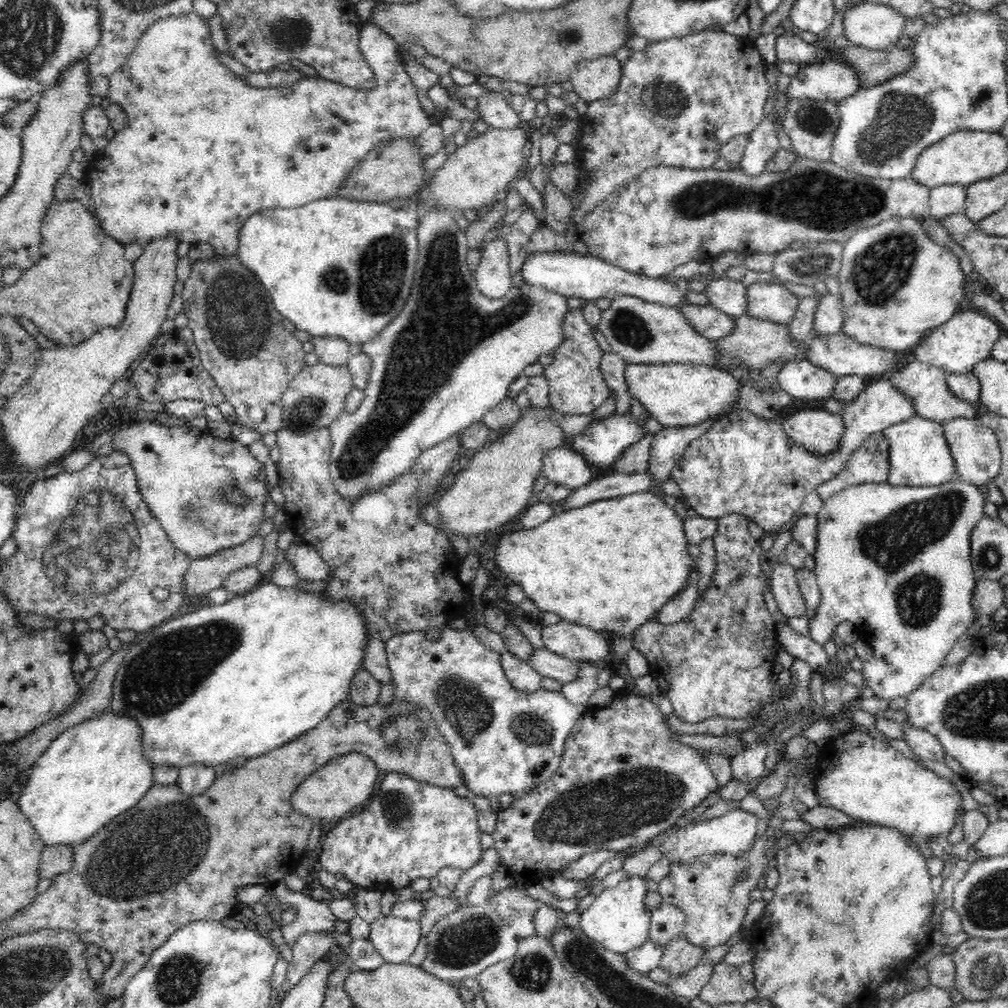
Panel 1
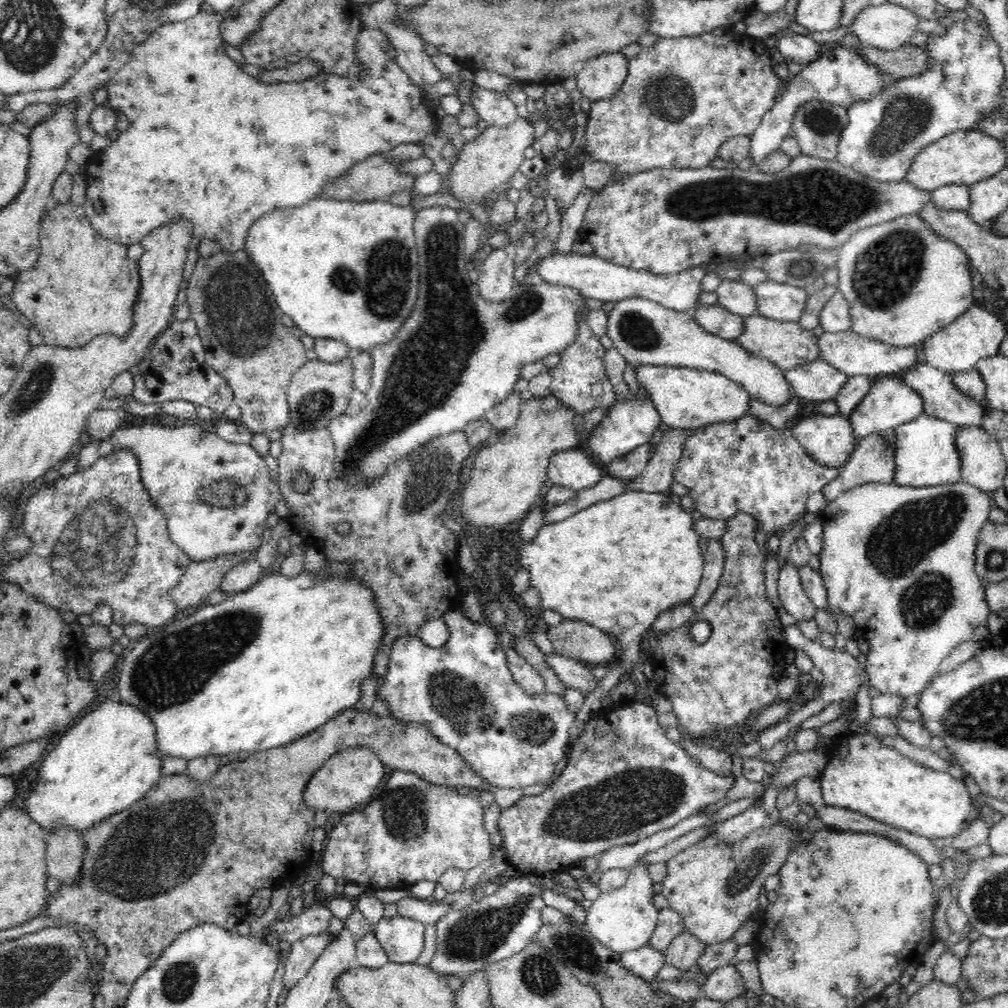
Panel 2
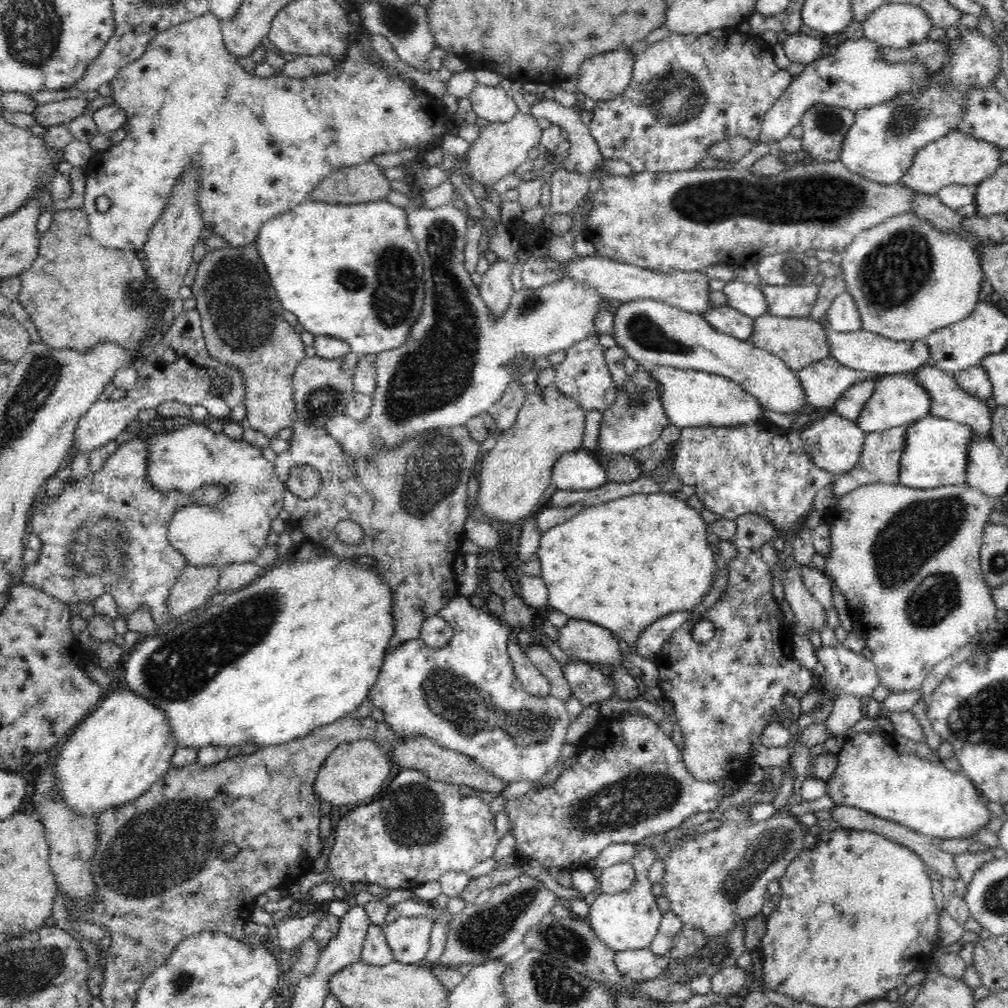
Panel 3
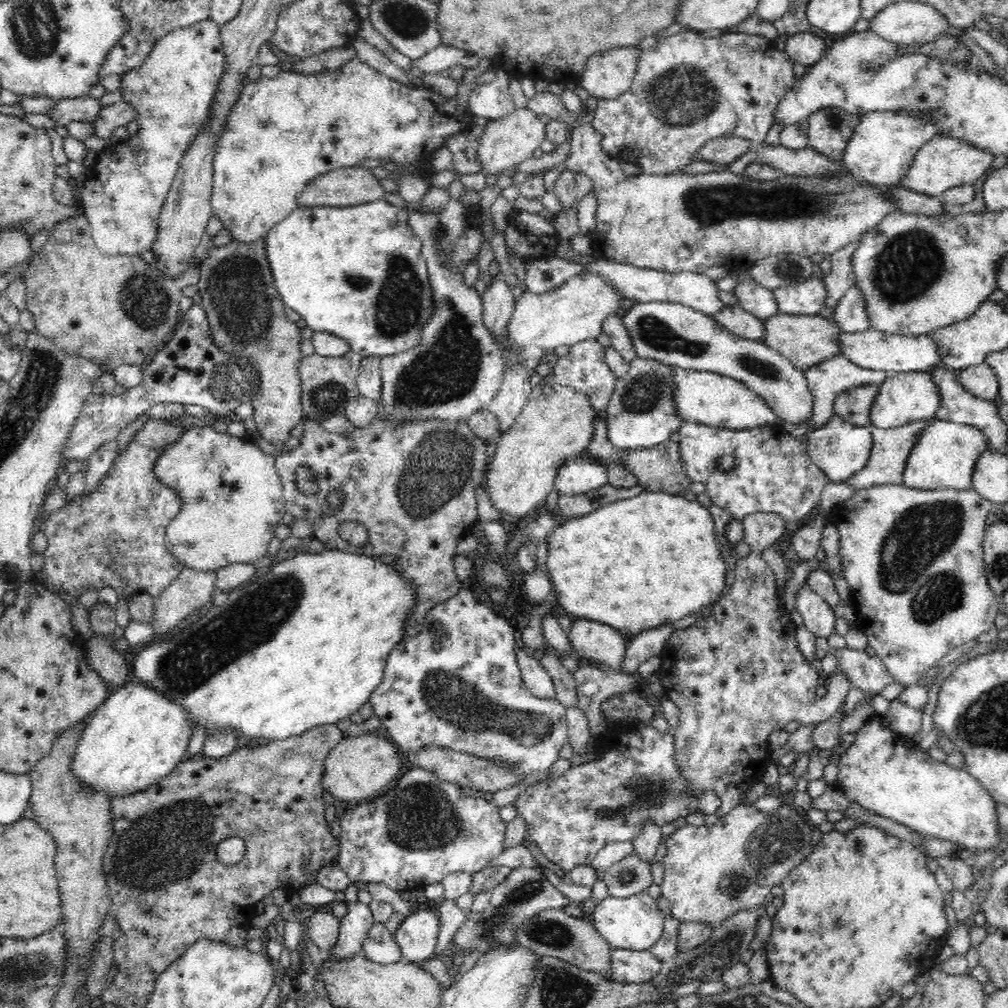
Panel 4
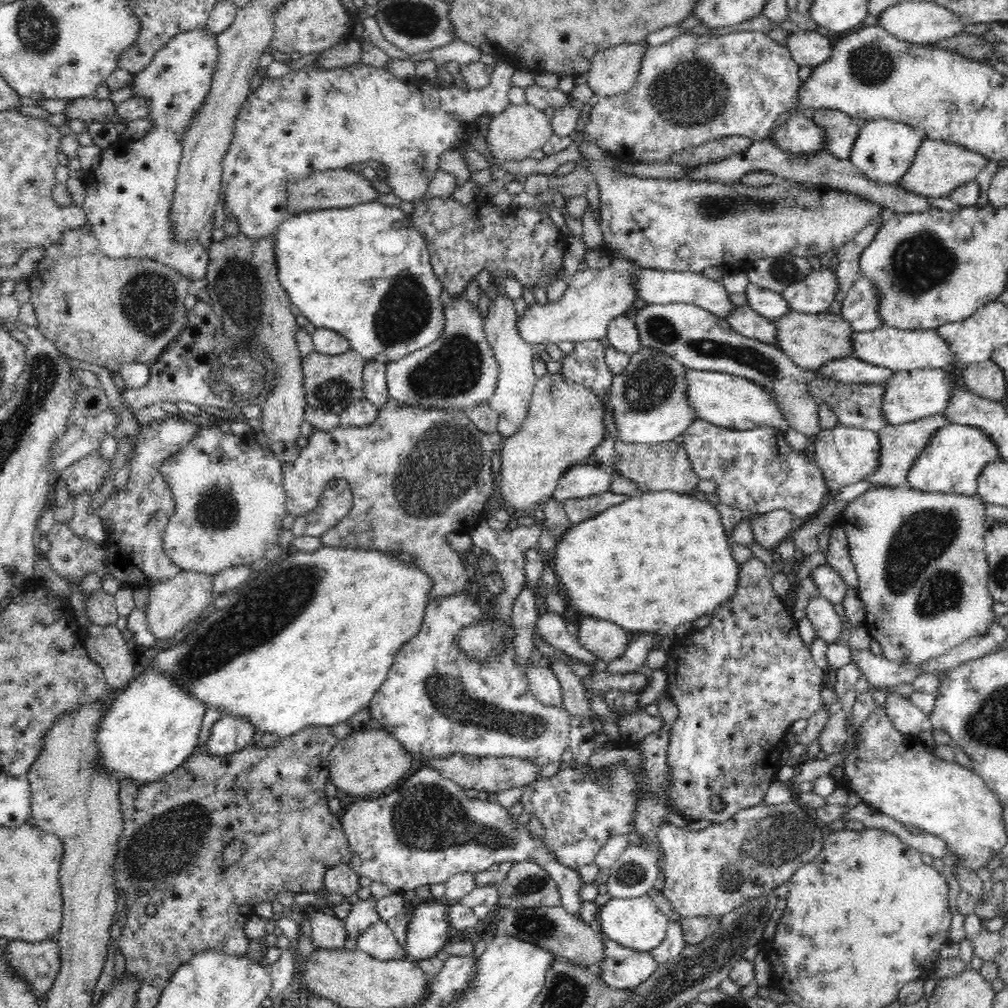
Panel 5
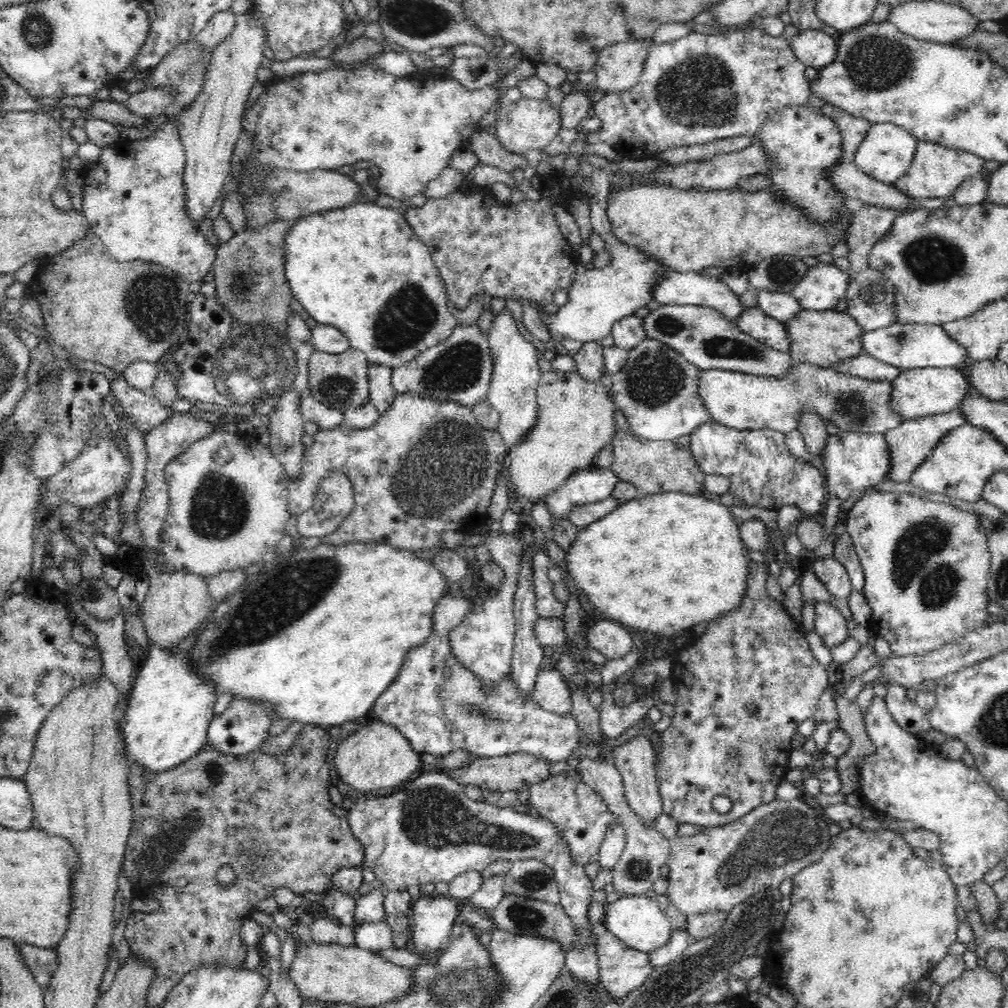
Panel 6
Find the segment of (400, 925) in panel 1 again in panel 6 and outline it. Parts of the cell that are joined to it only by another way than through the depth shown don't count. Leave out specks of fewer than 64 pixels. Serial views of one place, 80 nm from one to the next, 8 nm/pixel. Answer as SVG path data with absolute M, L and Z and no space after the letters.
M429 895L418 899L409 911L413 953L429 958L437 954L443 947L446 947L461 906L460 900L446 895L438 897Z

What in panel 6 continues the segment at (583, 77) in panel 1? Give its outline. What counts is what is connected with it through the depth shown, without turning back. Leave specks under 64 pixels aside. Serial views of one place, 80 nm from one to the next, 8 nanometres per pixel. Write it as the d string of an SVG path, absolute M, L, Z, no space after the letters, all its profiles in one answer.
M652 39L618 42L599 52L595 67L595 88L602 93L631 90L641 77Z

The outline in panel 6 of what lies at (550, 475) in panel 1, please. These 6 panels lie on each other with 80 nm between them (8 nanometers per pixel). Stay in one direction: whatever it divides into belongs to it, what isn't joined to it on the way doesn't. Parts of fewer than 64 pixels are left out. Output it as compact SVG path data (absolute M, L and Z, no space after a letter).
M594 464L572 473L551 495L543 500L550 513L552 527L557 519L568 518L573 506L589 505L608 498L613 494L614 487L618 481L619 478L613 473L611 468L601 469L594 466Z

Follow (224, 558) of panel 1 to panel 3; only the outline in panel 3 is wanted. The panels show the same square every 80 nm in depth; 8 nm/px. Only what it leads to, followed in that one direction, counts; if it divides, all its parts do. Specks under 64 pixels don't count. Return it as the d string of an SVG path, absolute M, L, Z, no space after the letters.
M186 565L167 599L171 619L192 613L202 607L217 590L221 566Z

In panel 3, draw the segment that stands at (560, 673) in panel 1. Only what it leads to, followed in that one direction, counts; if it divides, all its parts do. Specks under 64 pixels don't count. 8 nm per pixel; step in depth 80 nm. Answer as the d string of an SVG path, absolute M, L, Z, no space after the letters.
M571 660L562 664L561 669L573 692L584 708L604 700L614 694L615 682L612 675L603 674L588 665L588 662Z

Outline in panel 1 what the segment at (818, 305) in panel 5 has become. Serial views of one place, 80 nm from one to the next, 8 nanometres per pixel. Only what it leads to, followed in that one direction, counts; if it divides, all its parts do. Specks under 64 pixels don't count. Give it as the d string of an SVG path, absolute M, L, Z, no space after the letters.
M753 283L746 287L746 314L785 324L792 320L800 300L789 289L778 283Z

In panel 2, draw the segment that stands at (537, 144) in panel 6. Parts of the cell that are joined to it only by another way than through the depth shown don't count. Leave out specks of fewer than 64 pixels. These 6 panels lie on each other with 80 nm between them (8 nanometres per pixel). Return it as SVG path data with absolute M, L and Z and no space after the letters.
M519 117L511 126L486 128L476 140L466 142L456 156L452 172L443 179L447 182L449 194L466 204L483 204L487 194L506 184L520 171L526 161L524 151L535 141L533 122L534 118Z

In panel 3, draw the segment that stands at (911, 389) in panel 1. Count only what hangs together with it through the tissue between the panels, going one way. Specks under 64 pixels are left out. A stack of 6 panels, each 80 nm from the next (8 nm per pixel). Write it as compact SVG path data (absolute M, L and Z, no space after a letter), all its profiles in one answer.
M926 364L916 372L911 373L930 395L930 414L938 418L959 422L969 426L975 434L991 436L991 414L990 405L971 394L968 394L954 379L954 374L946 373L936 369L932 364Z

